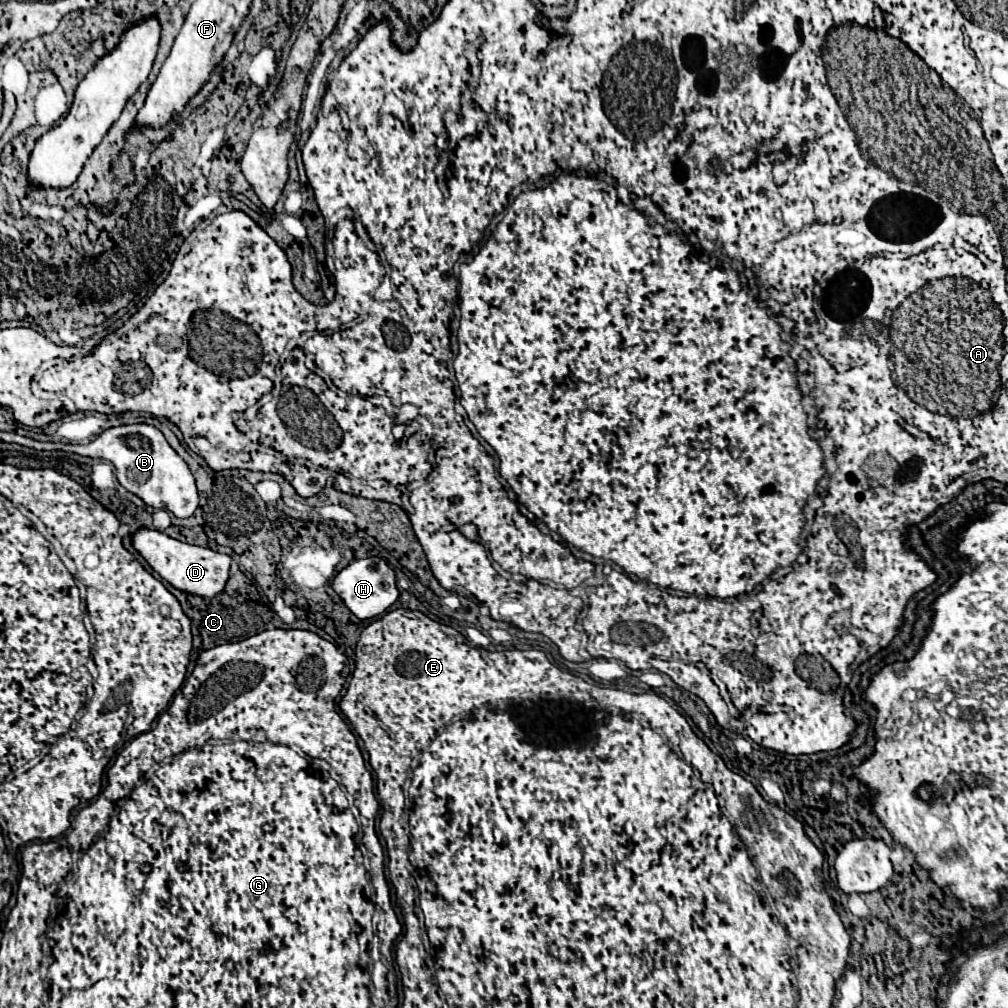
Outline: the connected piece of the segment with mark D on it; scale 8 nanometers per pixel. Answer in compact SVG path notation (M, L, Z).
M138 527L132 533L132 545L134 549L146 559L146 563L162 577L166 579L172 587L178 591L198 595L202 599L212 599L218 593L224 591L224 585L228 581L228 569L230 569L230 557L222 555L218 551L212 551L208 547L196 547L182 543L178 539L168 537L162 531L148 529L148 527Z

